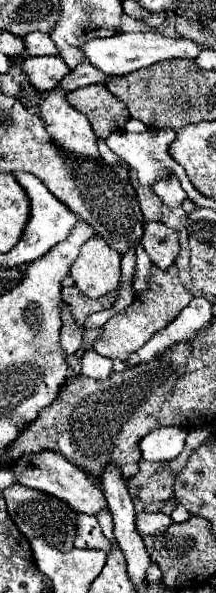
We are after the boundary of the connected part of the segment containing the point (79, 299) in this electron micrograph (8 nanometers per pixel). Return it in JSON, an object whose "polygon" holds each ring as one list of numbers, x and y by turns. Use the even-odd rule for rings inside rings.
{"polygon":[[63,287,61,297,63,297,63,301,67,301,71,305,71,311,73,311,73,317,77,319,77,323,83,325,83,319,87,315,109,309,119,299,119,289,107,293,105,297,91,299,91,297,85,297,85,293,81,293,77,287]]}

